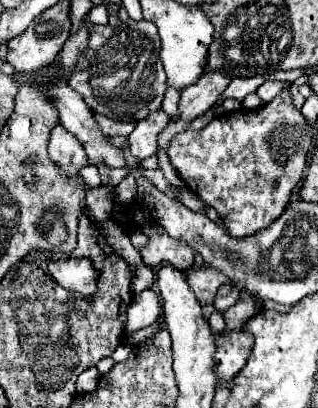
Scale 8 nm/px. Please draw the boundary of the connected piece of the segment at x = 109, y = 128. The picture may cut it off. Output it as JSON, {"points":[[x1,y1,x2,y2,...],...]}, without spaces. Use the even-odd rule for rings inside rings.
{"points":[[94,114,94,120,98,122,102,134,106,136,128,136,132,130,134,130,134,122,116,122,116,120,110,120,106,116,100,116,100,114]]}

